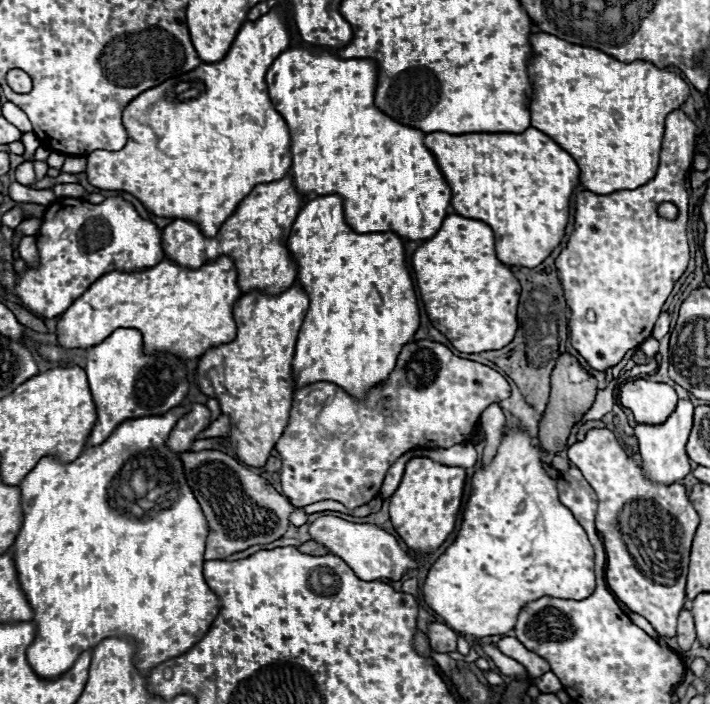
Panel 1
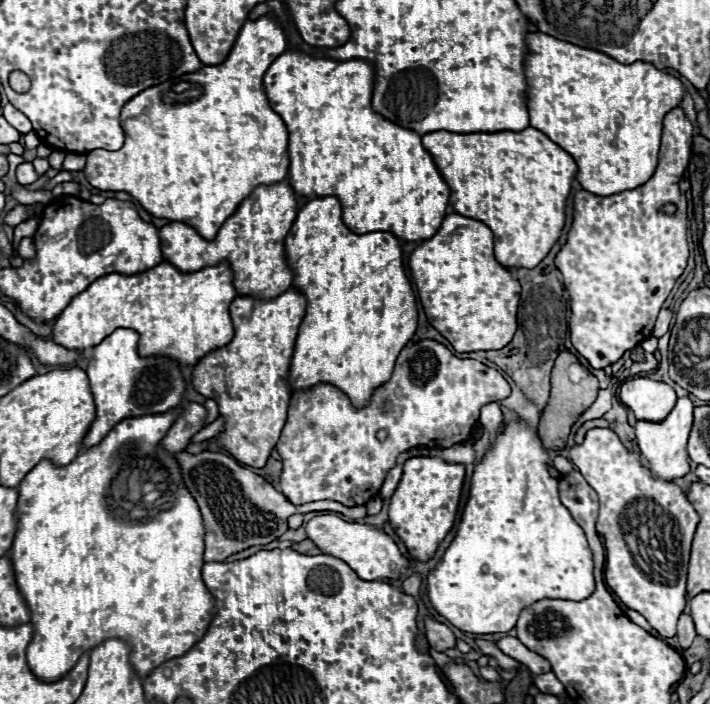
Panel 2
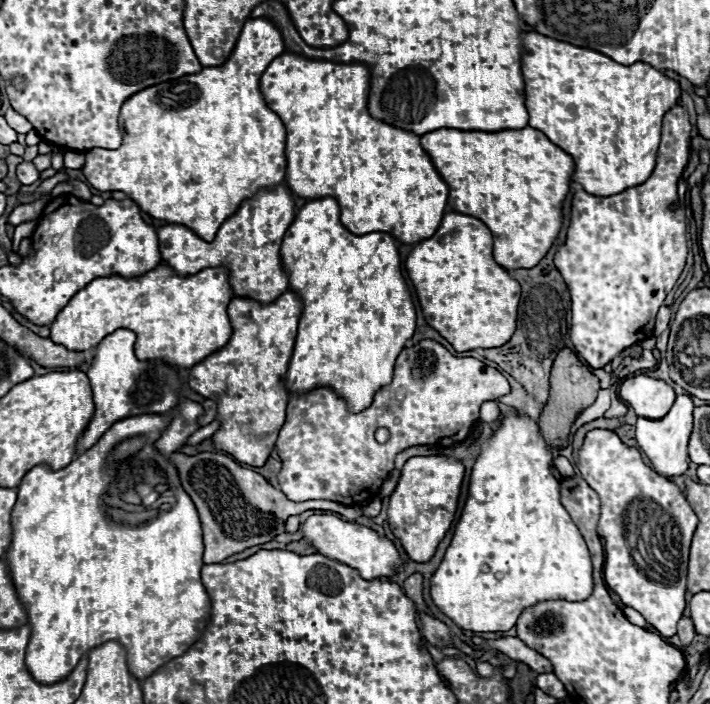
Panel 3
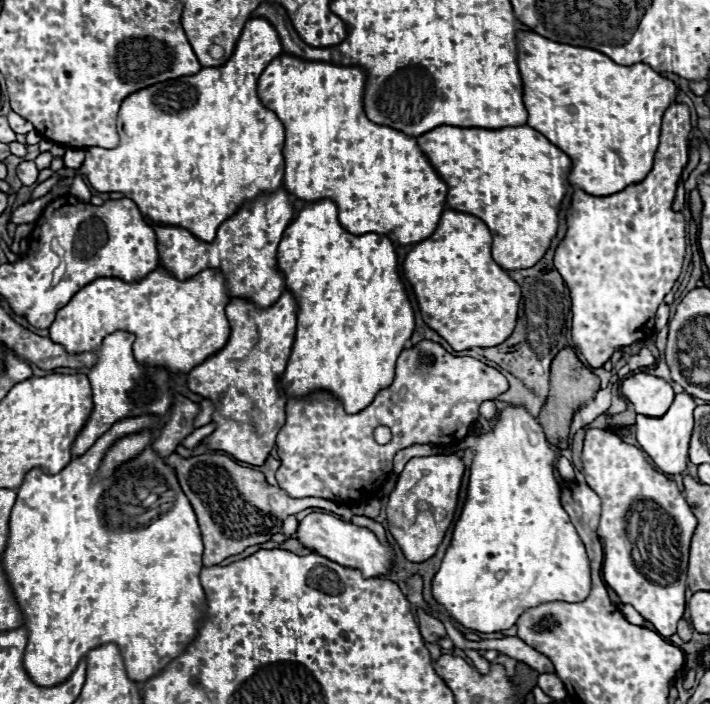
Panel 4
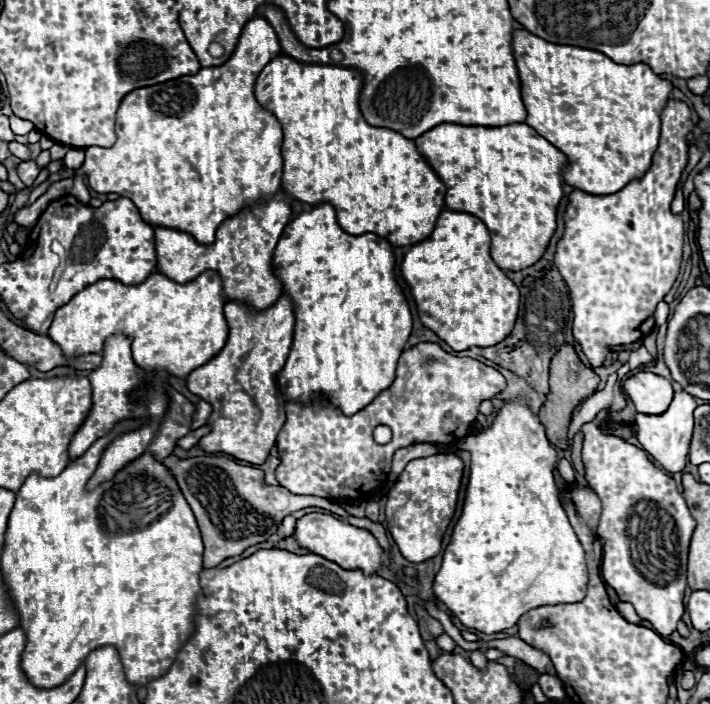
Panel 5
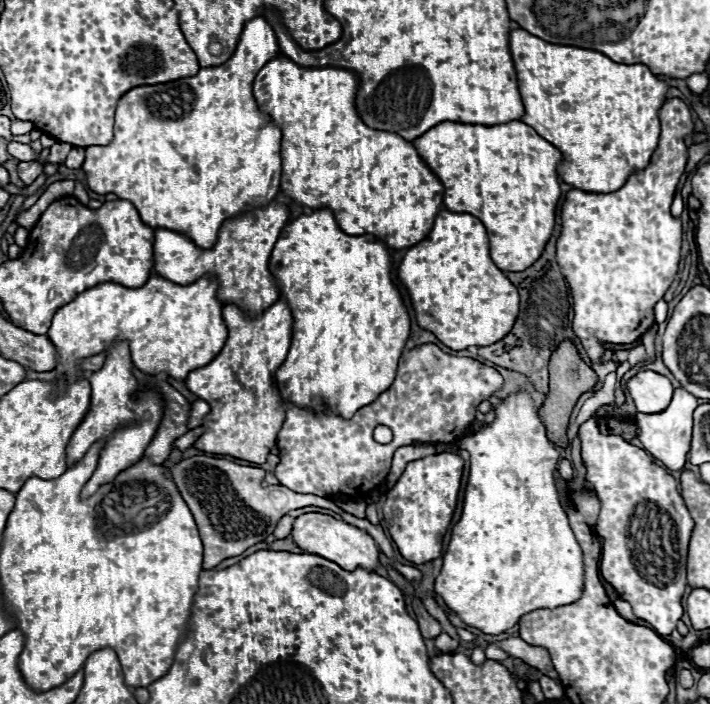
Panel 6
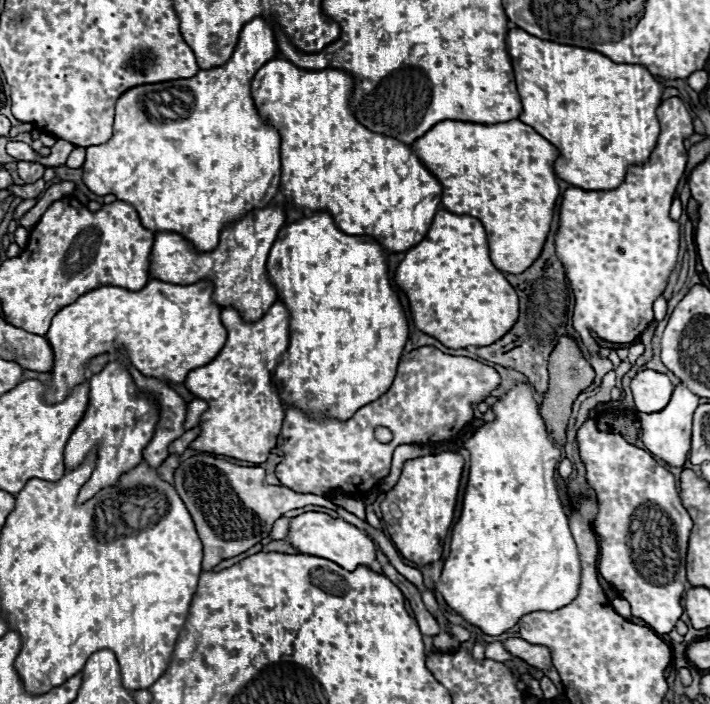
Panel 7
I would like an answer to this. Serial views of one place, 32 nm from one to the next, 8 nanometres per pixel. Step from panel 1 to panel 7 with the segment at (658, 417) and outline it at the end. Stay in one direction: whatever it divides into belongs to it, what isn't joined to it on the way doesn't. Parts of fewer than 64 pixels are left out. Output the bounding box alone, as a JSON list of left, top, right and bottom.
[630,370,674,414]

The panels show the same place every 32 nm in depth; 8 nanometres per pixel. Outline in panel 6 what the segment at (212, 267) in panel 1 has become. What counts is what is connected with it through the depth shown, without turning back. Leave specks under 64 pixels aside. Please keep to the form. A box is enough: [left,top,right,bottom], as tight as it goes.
[46,274,228,384]

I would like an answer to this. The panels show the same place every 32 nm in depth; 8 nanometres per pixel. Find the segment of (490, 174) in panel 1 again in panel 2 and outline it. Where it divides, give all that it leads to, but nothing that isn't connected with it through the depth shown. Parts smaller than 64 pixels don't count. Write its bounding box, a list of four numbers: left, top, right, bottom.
[422,128,576,268]

